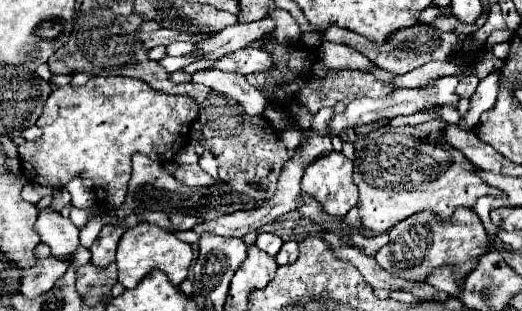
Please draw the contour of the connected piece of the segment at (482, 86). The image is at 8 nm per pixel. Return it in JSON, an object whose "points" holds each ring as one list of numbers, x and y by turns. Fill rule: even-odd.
{"points":[[494,70,484,80,480,80,474,96,470,98,470,110,464,116,464,120,460,122,462,128,474,128,478,124,480,114,494,106,496,96,498,96,498,88,500,88,500,76,502,76,502,70]]}

